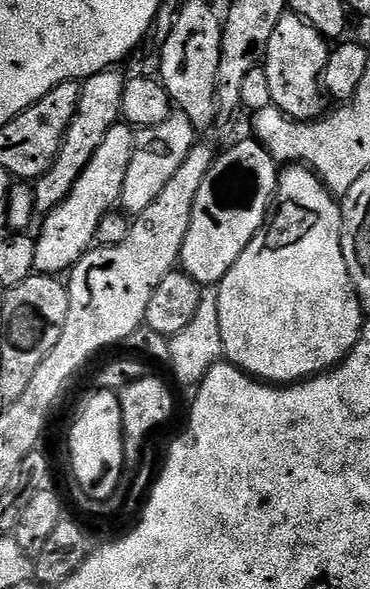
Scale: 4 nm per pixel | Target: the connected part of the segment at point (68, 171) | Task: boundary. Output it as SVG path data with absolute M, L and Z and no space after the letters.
M118 70L98 72L81 81L80 102L76 106L76 114L64 134L60 150L49 170L43 176L38 177L33 185L34 206L39 213L45 214L52 211L57 204L64 202L64 198L68 198L72 186L76 186L76 178L80 178L80 174L84 174L84 166L88 166L88 162L92 162L92 154L96 154L100 142L104 142L104 134L108 134L108 130L112 130L112 126L119 123L126 82L127 77L121 76Z

